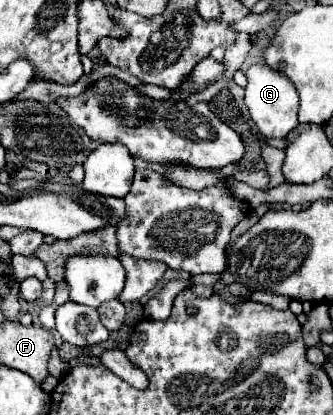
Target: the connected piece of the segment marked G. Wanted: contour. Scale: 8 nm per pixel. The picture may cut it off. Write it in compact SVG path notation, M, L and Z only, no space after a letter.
M264 63L250 65L246 71L248 85L246 85L246 107L258 131L268 139L284 139L296 125L298 125L298 93L294 85L280 73L268 69Z

